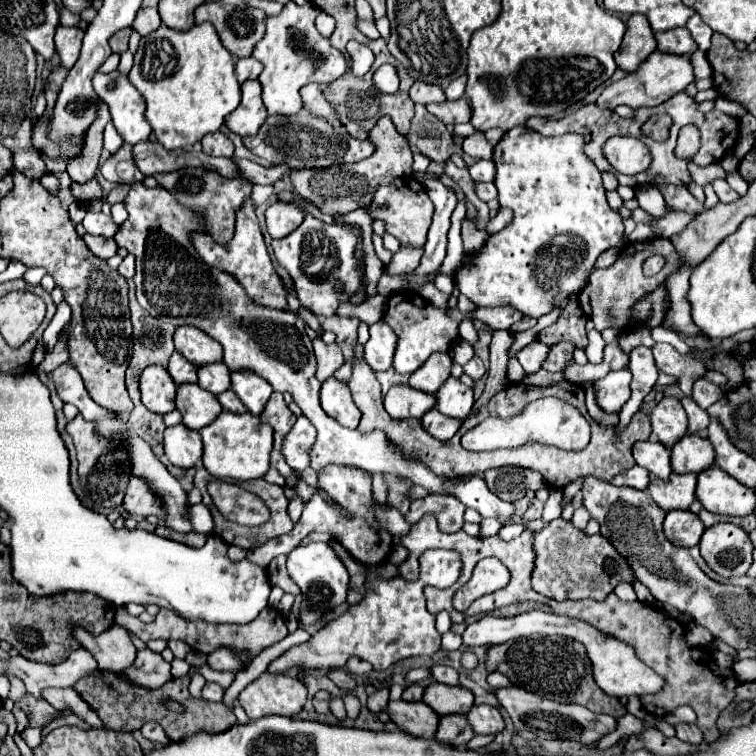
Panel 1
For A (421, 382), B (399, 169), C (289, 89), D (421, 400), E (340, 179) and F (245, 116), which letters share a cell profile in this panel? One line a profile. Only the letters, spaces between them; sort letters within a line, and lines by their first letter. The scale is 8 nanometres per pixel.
A
B E
C
D
F

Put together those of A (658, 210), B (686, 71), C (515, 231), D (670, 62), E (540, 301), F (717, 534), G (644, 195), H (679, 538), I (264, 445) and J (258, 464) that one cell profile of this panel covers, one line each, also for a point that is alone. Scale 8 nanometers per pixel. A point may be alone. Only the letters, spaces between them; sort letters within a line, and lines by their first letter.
A G
B D
C E
F
H
I J

